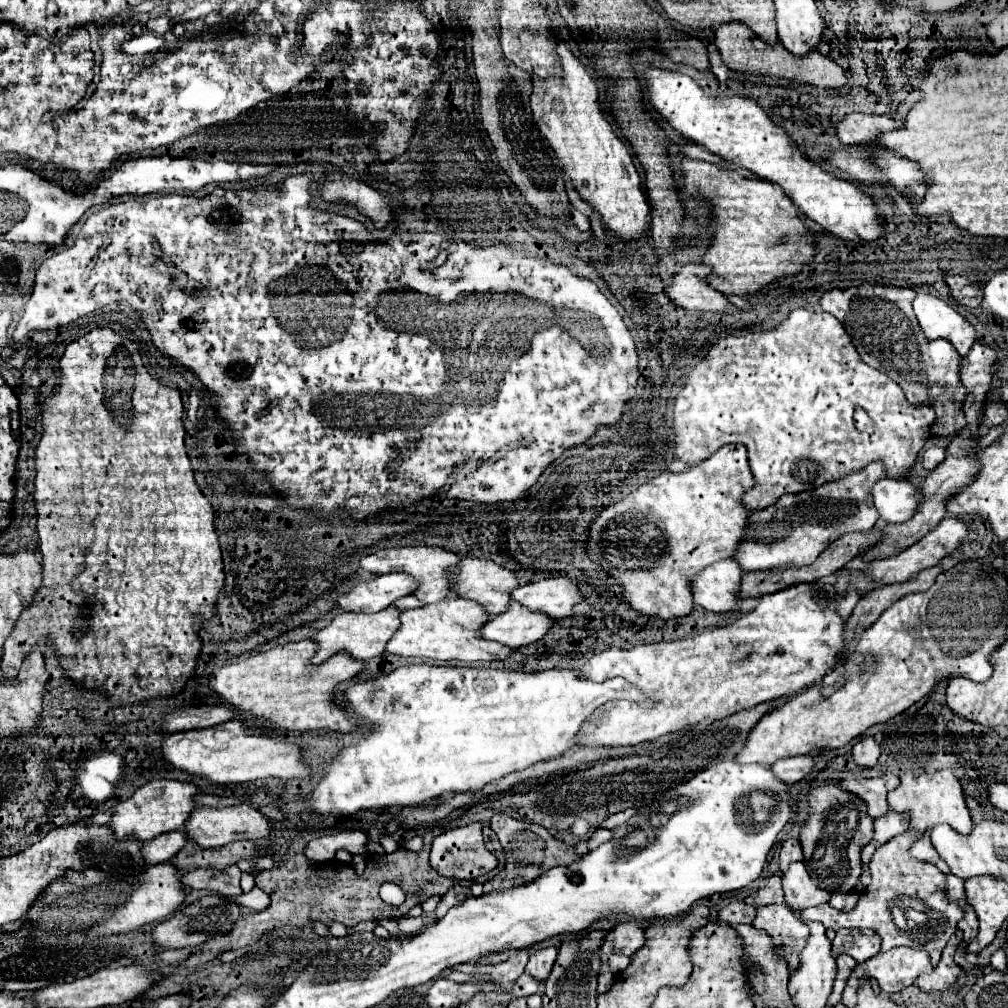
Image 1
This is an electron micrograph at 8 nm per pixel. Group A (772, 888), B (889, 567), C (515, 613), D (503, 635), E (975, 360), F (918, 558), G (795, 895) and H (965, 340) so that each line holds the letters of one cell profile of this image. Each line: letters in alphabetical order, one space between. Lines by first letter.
A
B F
C D
E
G
H

